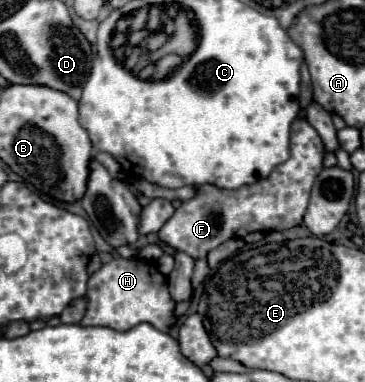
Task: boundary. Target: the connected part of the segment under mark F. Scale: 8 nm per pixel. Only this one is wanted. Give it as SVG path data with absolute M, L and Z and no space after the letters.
M297 118L291 124L289 158L279 164L267 178L257 184L243 186L239 190L221 190L213 184L197 188L197 194L183 202L175 214L159 230L159 238L179 252L189 254L195 260L207 256L209 250L231 238L243 238L249 232L271 232L299 226L307 208L311 186L323 168L323 144L319 134L307 120Z

